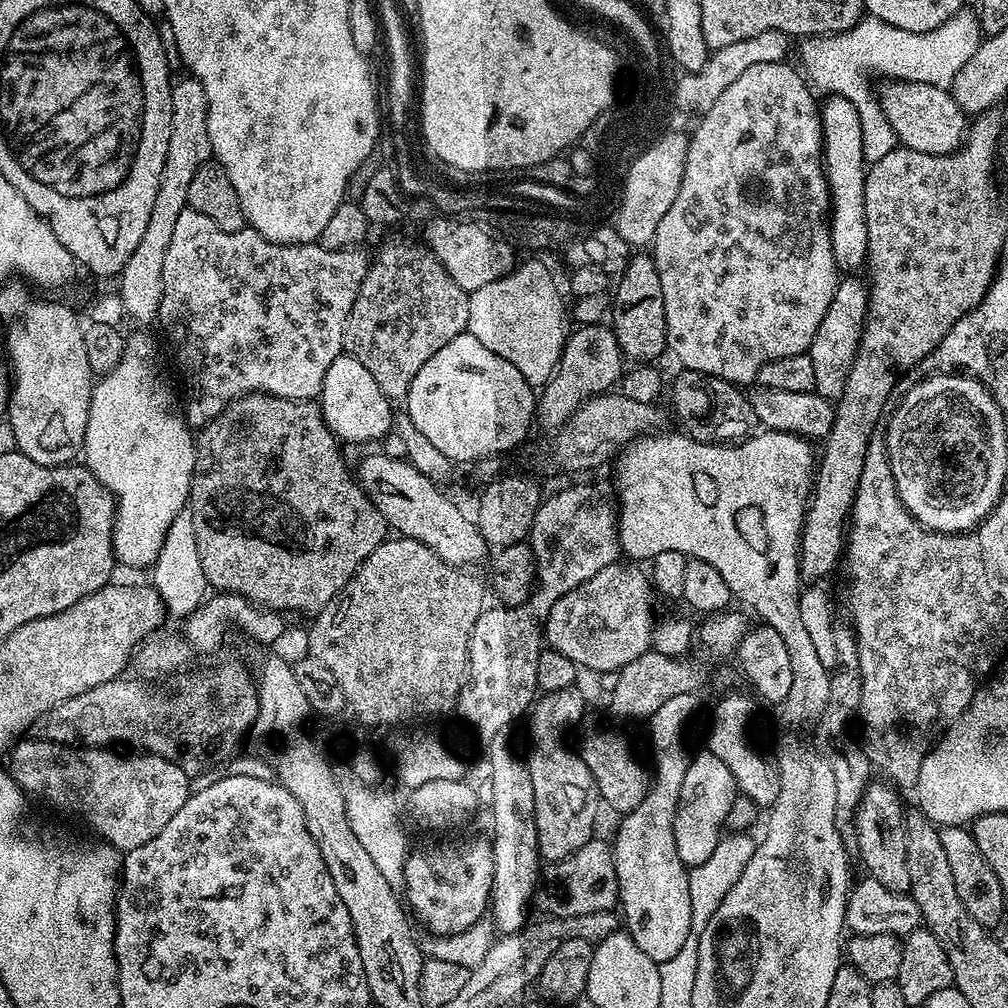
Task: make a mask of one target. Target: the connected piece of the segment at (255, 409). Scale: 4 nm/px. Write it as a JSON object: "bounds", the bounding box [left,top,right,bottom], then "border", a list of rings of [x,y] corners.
{"bounds":[187,392,390,614],"border":[[[250,392],[230,401],[219,416],[215,416],[208,424],[199,429],[195,437],[196,465],[192,475],[192,485],[188,495],[187,511],[191,513],[194,528],[194,538],[197,540],[198,558],[205,572],[207,583],[217,593],[241,596],[281,614],[288,612],[309,612],[315,614],[325,608],[334,597],[350,582],[350,578],[362,566],[366,558],[374,552],[378,545],[389,535],[390,529],[384,523],[382,514],[366,498],[356,482],[356,477],[350,471],[350,464],[344,461],[340,453],[341,441],[337,440],[328,428],[324,416],[320,413],[320,405],[316,402],[301,402],[287,400],[277,396],[268,396],[265,392]]]}

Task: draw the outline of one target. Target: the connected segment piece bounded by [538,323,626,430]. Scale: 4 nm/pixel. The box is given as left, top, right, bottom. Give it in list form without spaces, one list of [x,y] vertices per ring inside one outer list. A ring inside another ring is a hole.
[[[607,323],[577,327],[564,341],[560,362],[547,384],[538,392],[538,420],[555,430],[570,419],[591,396],[603,394],[619,381],[626,357]]]

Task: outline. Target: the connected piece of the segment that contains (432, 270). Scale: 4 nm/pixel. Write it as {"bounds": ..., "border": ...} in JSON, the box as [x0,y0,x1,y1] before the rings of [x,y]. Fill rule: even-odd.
{"bounds":[344,243,470,401],"border":[[[423,243],[384,244],[380,248],[380,253],[374,256],[369,263],[368,273],[362,278],[356,301],[350,310],[350,318],[346,322],[346,334],[344,335],[344,347],[347,355],[358,358],[358,362],[362,362],[362,366],[366,366],[366,370],[370,370],[370,374],[374,374],[374,382],[378,382],[378,390],[382,390],[382,394],[388,397],[389,401],[403,401],[410,390],[410,382],[414,382],[414,374],[418,374],[418,370],[422,370],[422,366],[426,366],[426,362],[430,358],[434,358],[434,354],[438,354],[438,350],[442,350],[442,346],[446,346],[446,342],[450,342],[450,338],[458,338],[458,334],[468,331],[468,319],[470,318],[468,297],[469,293],[464,292],[462,286],[458,286],[458,282],[454,282],[454,278],[450,278],[450,274],[446,274],[442,262],[438,262],[436,255],[428,251]]]}

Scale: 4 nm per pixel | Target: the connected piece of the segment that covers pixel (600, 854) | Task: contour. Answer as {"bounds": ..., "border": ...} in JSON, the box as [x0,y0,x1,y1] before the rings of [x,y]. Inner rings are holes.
{"bounds":[534,838,620,918],"border":[[[599,838],[587,840],[574,854],[559,862],[543,865],[542,875],[534,900],[540,903],[541,913],[552,918],[594,914],[598,910],[615,909],[620,899],[616,877],[616,860],[612,857],[613,845]]]}

